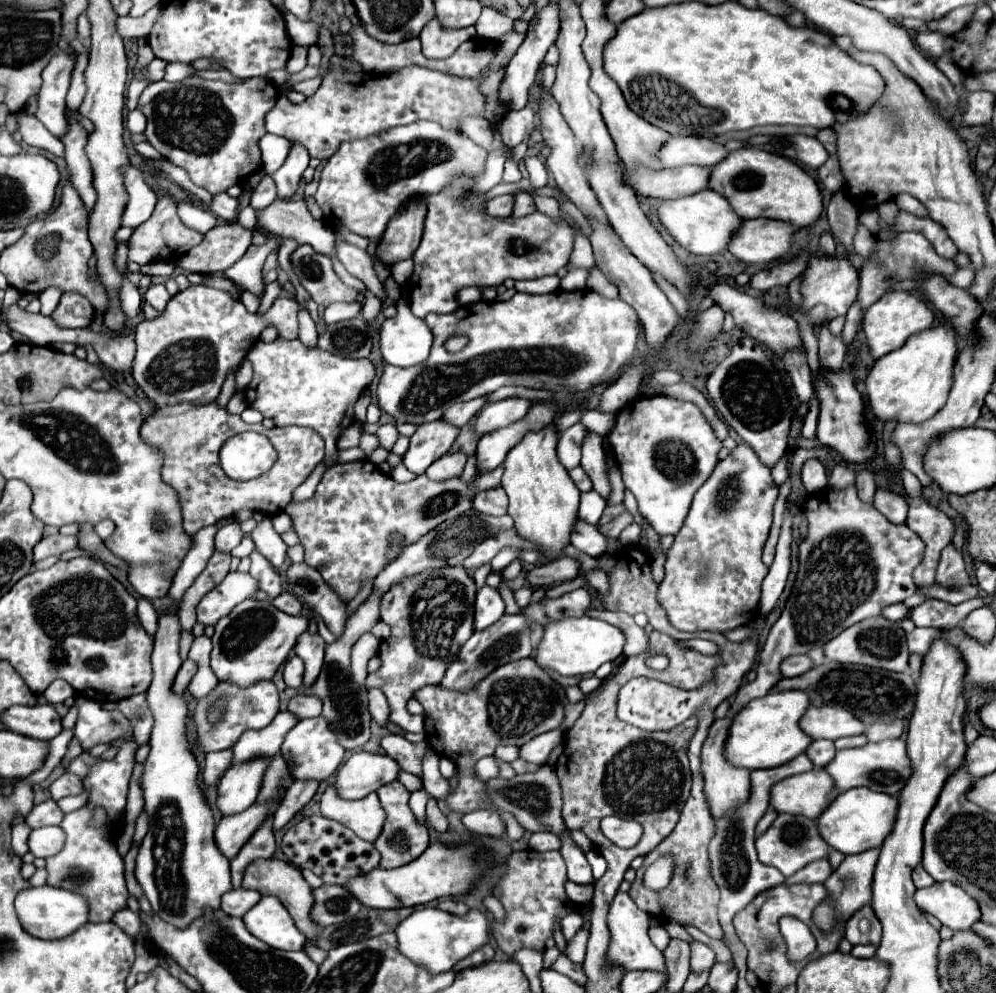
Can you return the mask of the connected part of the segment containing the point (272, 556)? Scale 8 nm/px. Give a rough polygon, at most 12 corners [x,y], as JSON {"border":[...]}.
{"border":[[269,517],[251,533],[255,547],[275,569],[285,563],[287,545]]}

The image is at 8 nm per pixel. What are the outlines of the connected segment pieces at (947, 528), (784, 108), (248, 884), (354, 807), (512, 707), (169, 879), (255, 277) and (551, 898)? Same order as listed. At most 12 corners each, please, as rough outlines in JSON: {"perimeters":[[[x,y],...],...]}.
{"perimeters":[[[901,469],[909,495],[905,525],[925,541],[913,571],[917,591],[933,583],[939,553],[953,541],[955,523],[919,499],[921,483]],[[737,1],[643,9],[605,71],[671,135],[825,129],[885,91]],[[281,859],[251,861],[243,887],[275,895],[309,937],[313,895],[301,871]],[[327,787],[321,813],[375,843],[385,825],[377,793],[349,801]],[[531,657],[469,691],[425,685],[429,745],[461,773],[447,805],[487,805],[475,761],[557,729],[563,687]],[[161,615],[135,877],[185,927],[233,889],[173,693],[179,619]],[[275,235],[265,245],[251,245],[237,263],[223,271],[227,279],[261,297],[261,269],[277,249]],[[513,851],[497,881],[497,947],[541,951],[579,905],[559,851]]]}

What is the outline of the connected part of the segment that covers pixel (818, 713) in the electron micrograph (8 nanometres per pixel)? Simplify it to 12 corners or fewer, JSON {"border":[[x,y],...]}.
{"border":[[811,705],[799,725],[831,741],[865,731],[849,711]]}

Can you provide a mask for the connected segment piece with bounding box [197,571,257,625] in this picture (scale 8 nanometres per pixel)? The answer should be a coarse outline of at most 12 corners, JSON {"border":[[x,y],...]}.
{"border":[[229,573],[197,605],[197,621],[215,625],[257,593],[249,573]]}

